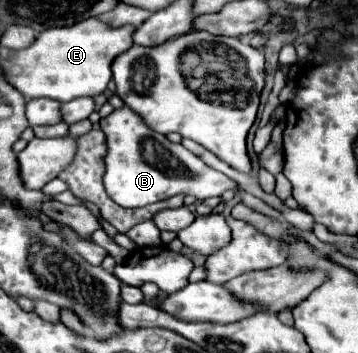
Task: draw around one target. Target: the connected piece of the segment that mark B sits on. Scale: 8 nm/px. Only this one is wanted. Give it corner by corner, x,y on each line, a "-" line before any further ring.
123,106
101,118
101,130
107,136
105,156
105,190
111,200
127,208
141,208
159,202
173,194
193,194
199,200
221,196
225,190
237,190
237,182
209,168
201,158
189,152
183,144
173,144
167,136
149,130
137,112

